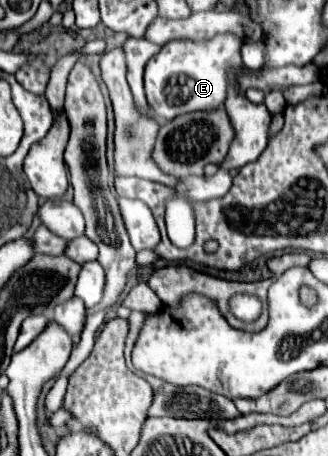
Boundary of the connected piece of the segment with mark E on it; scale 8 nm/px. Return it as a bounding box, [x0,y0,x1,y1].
[144,35,244,121]

